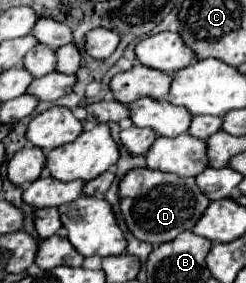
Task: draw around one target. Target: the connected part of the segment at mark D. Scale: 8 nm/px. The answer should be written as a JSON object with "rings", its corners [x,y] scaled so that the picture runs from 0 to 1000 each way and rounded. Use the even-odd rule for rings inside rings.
{"rings":[[[610,594],[528,601],[488,643],[488,735],[537,827],[585,855],[650,869],[707,848],[748,813],[780,813],[805,770],[837,749],[854,707],[805,671],[789,629],[740,629]]]}

